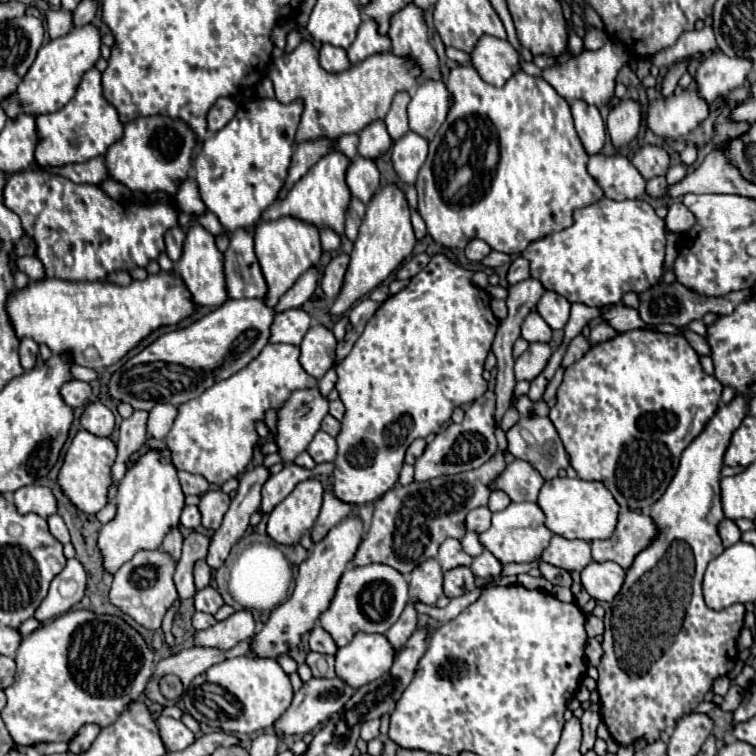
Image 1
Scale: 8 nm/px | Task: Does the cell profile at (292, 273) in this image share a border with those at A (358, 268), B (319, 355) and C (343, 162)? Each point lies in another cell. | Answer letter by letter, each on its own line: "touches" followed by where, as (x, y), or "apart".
A: apart
B: apart
C: touches (294, 217)

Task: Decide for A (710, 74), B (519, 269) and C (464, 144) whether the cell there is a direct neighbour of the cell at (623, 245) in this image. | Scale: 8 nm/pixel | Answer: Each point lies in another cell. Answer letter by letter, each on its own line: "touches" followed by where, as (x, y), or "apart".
A: apart
B: touches (529, 263)
C: touches (562, 228)

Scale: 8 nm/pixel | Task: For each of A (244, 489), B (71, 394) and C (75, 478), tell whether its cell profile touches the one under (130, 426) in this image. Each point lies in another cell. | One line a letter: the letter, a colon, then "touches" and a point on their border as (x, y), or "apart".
A: apart
B: apart
C: touches (111, 472)

